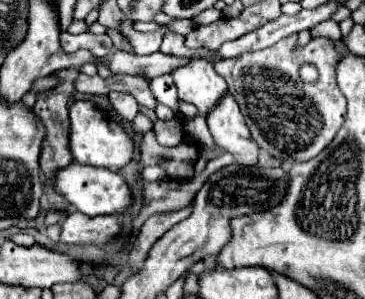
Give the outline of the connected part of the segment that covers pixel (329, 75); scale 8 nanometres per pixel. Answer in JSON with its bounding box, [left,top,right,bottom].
[214,33,344,163]

